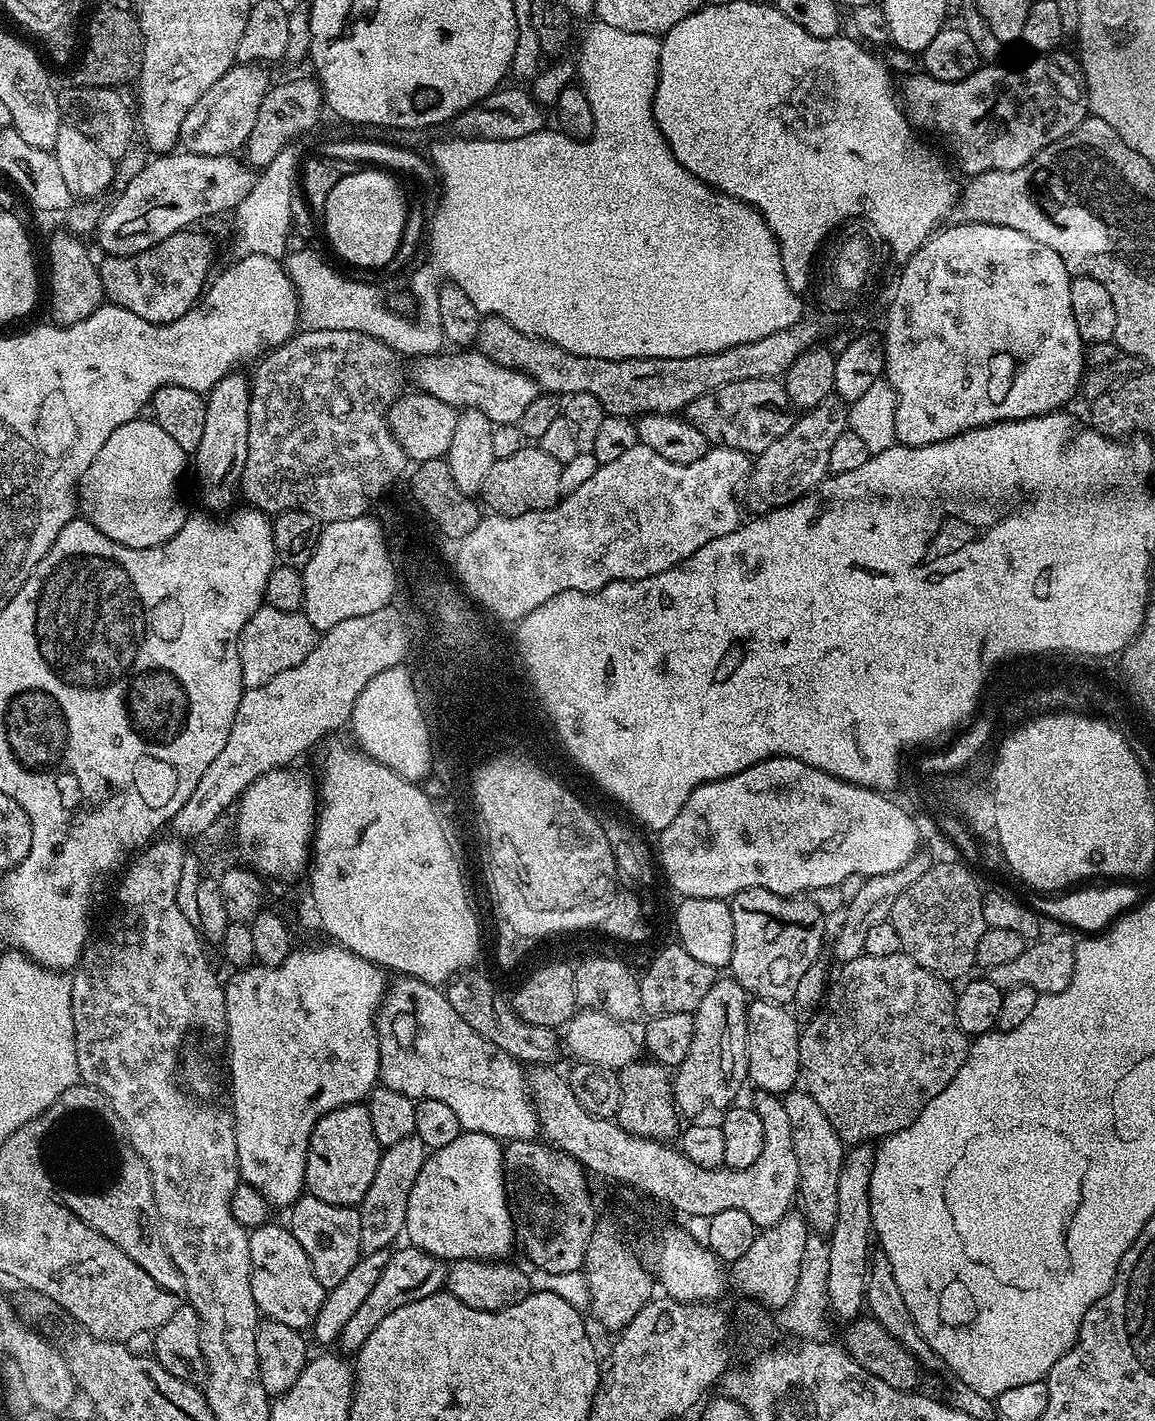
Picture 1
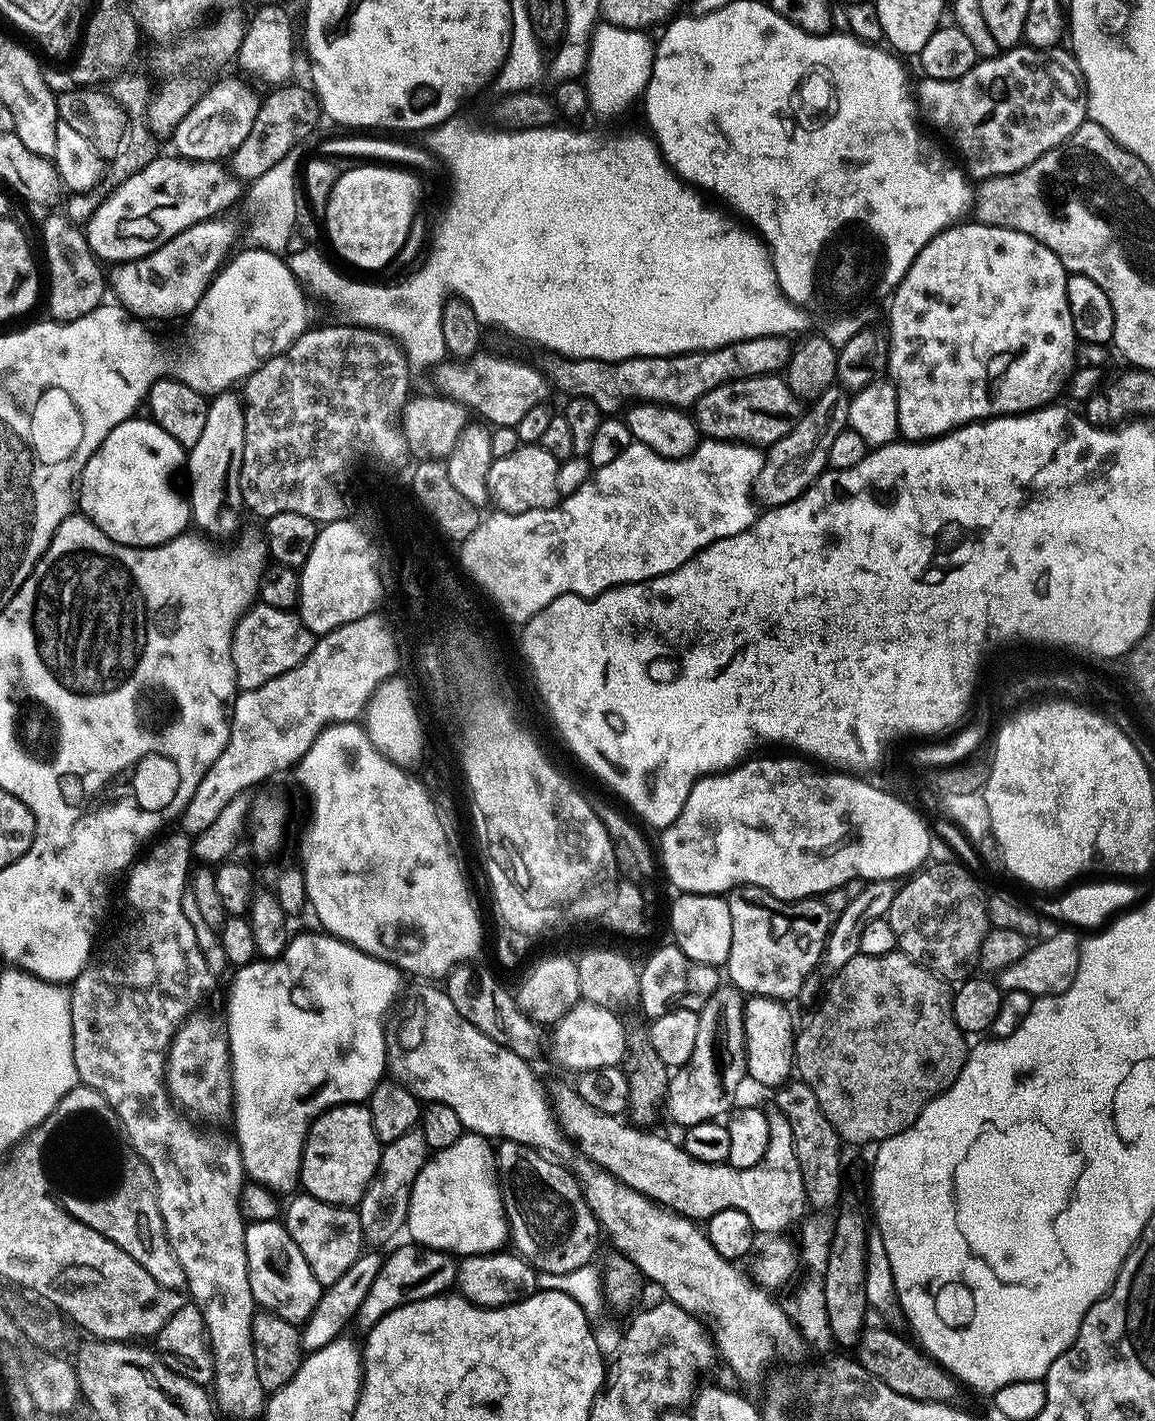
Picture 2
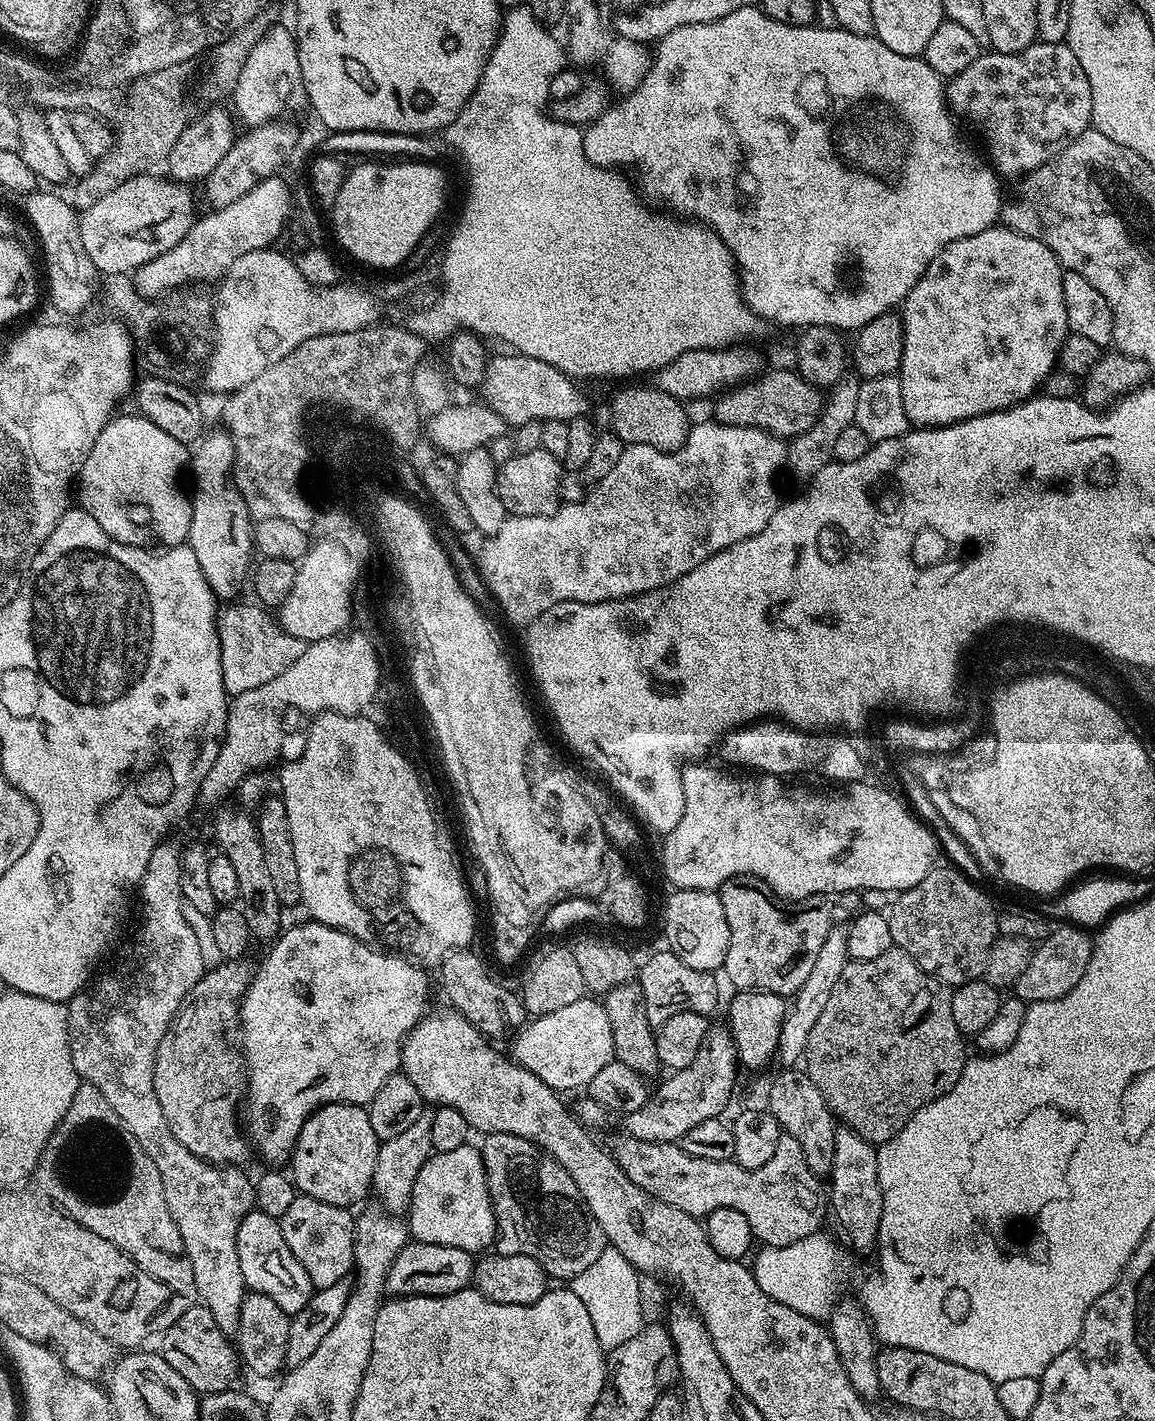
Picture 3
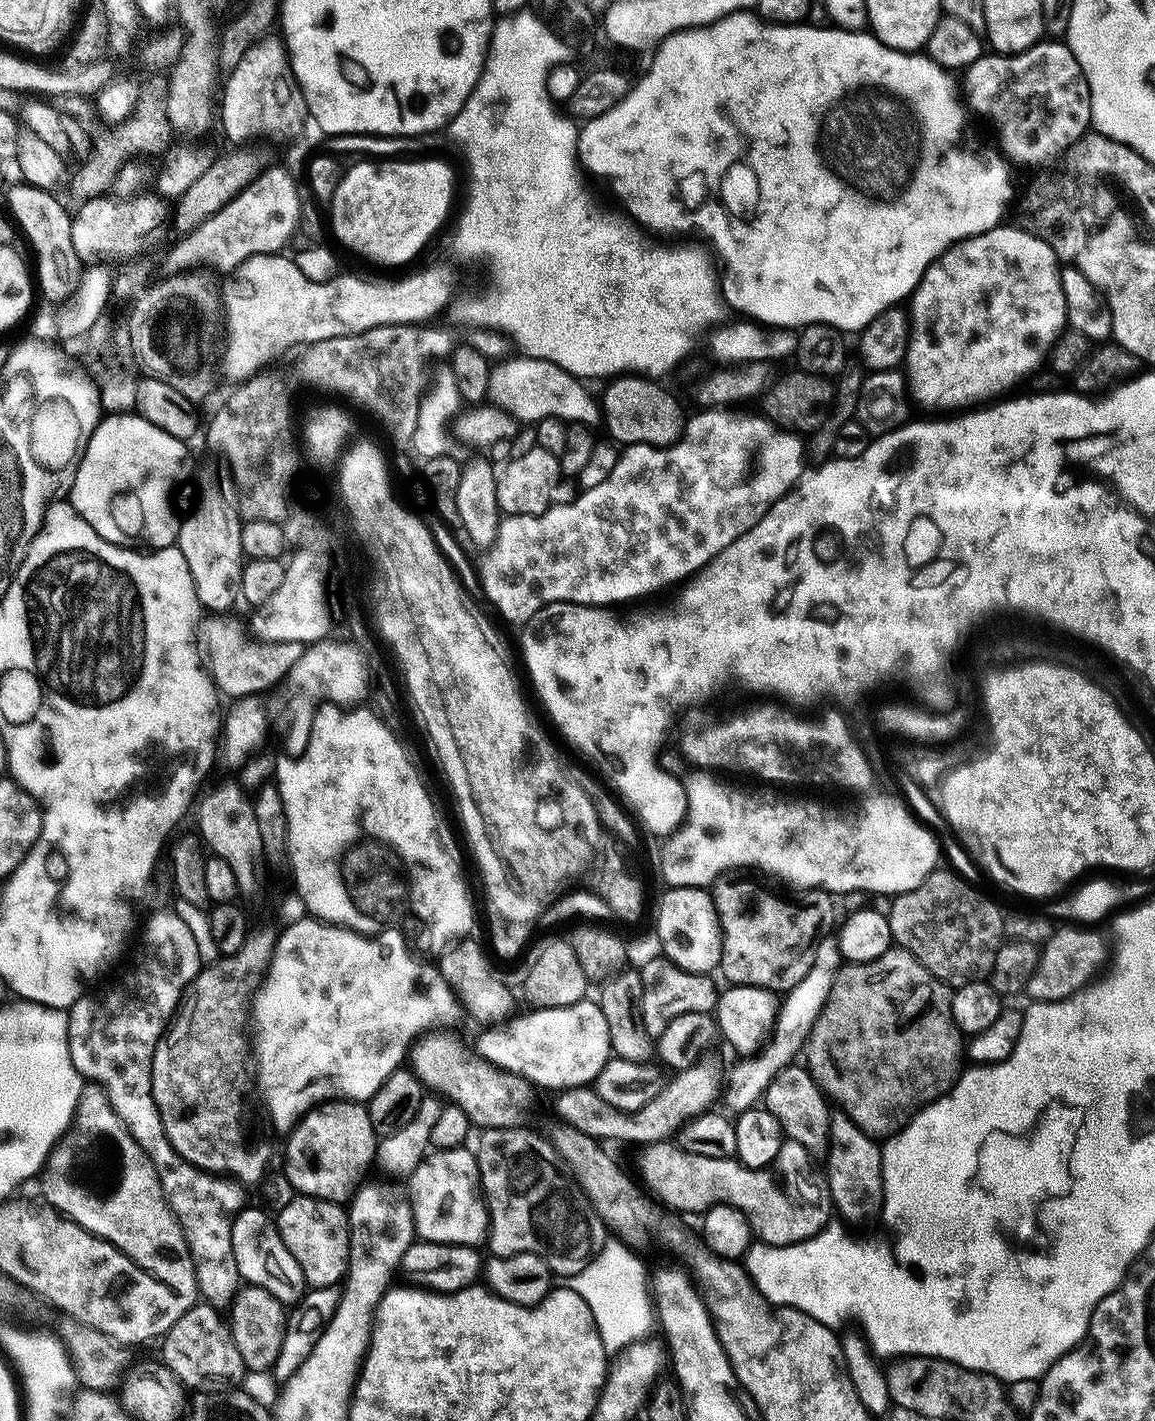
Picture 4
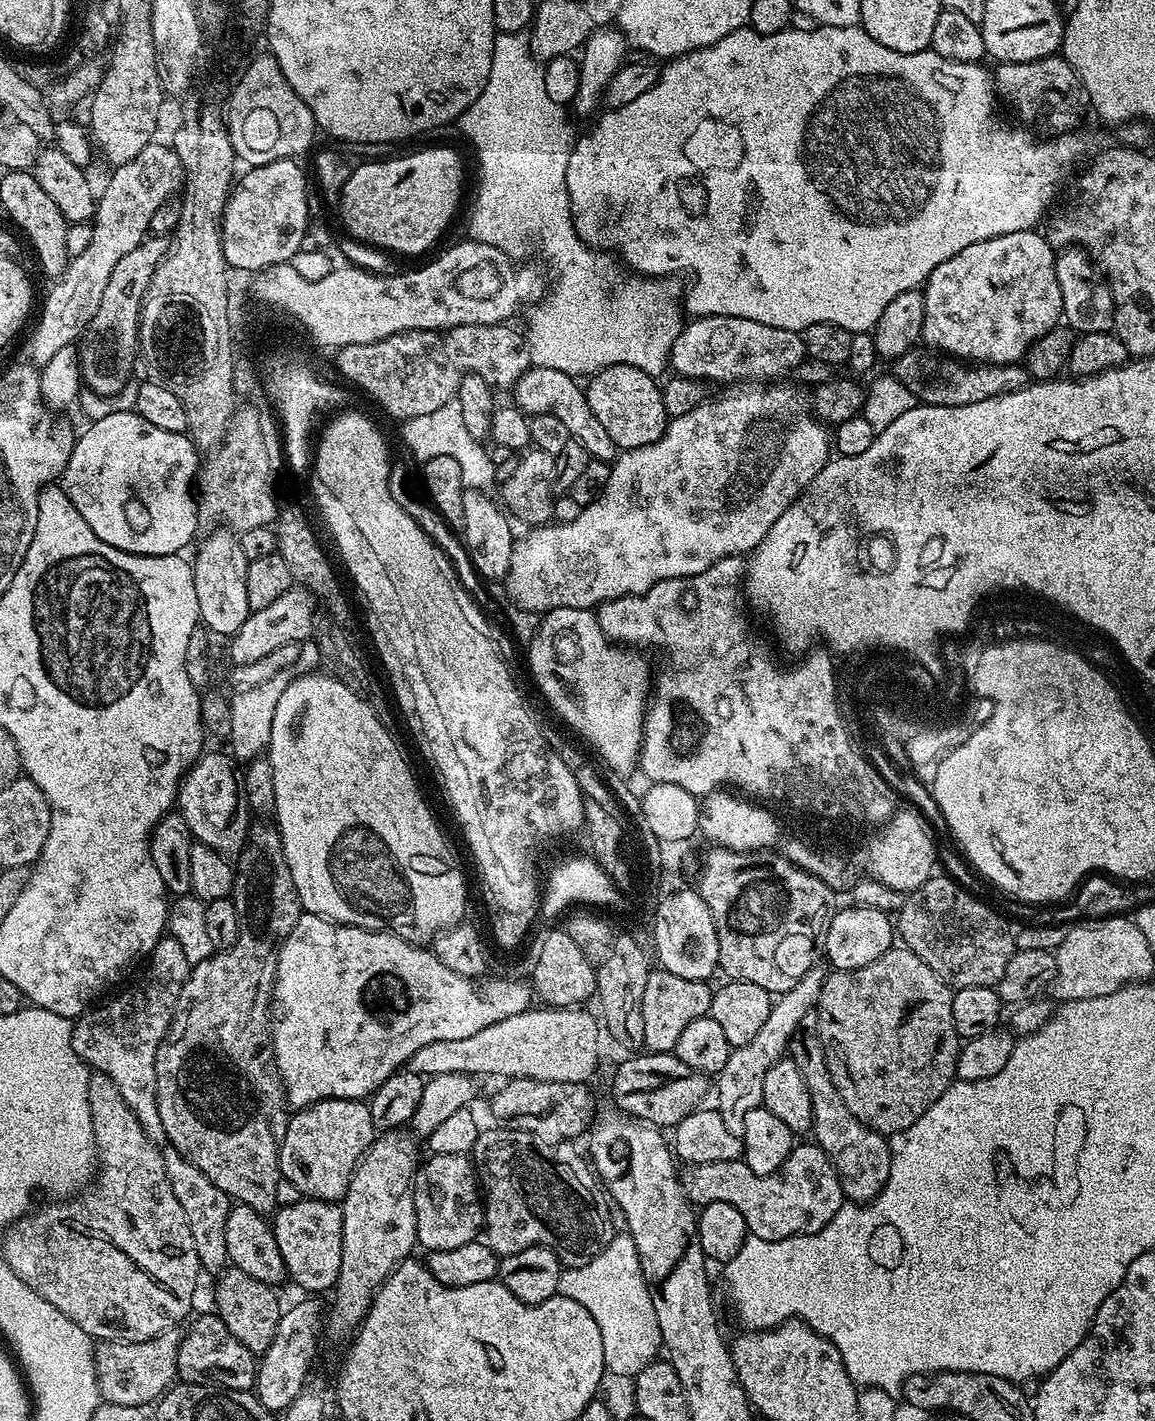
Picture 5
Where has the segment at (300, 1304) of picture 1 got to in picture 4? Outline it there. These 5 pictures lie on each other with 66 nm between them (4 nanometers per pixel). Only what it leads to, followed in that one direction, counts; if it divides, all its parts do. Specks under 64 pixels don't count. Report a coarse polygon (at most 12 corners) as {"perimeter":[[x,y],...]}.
{"perimeter":[[241,1208],[230,1242],[244,1284],[285,1306],[306,1285],[271,1215]]}

